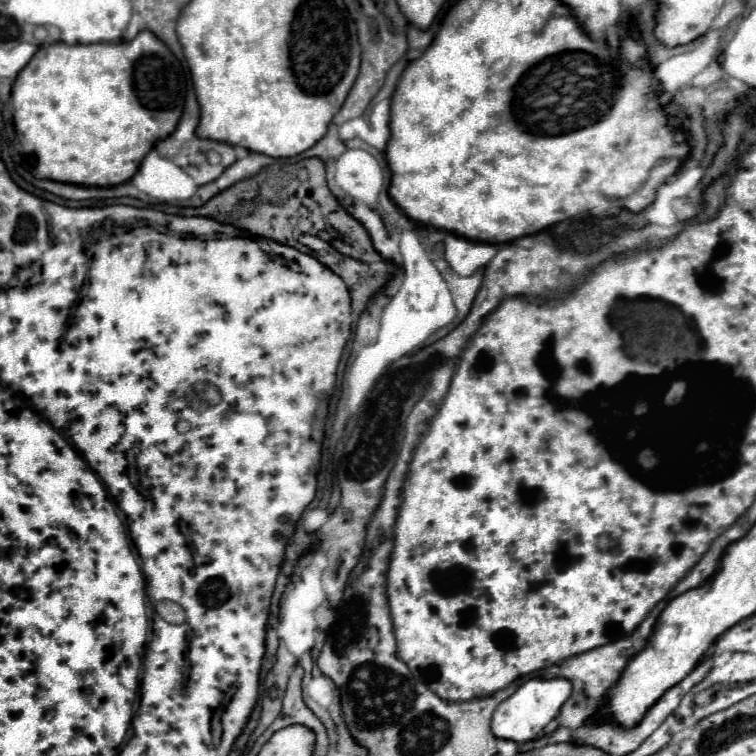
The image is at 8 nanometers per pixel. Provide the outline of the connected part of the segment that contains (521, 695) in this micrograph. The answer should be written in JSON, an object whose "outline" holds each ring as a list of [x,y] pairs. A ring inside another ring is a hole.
{"outline":[[[561,677],[525,681],[509,699],[505,699],[495,709],[495,715],[491,721],[493,735],[501,737],[501,739],[511,739],[517,743],[535,739],[543,731],[543,727],[559,715],[559,709],[563,707],[563,703],[567,701],[569,695],[571,695],[571,683]]]}

